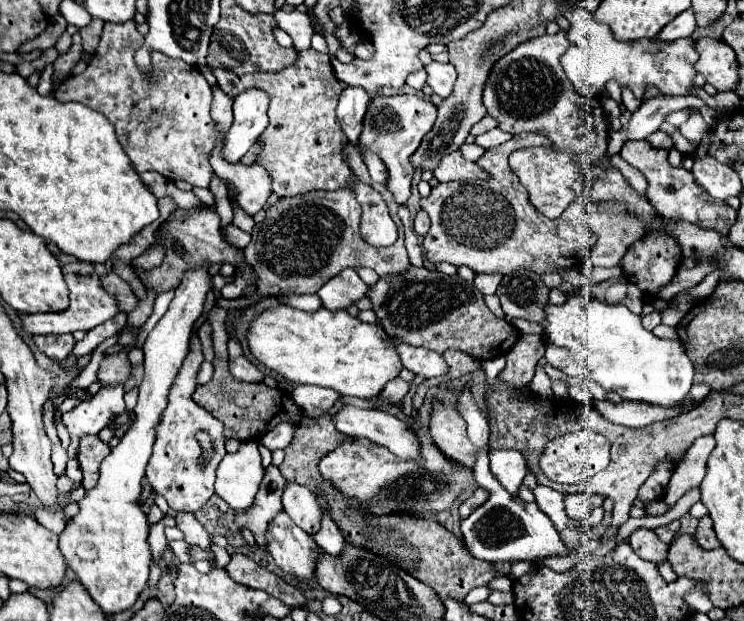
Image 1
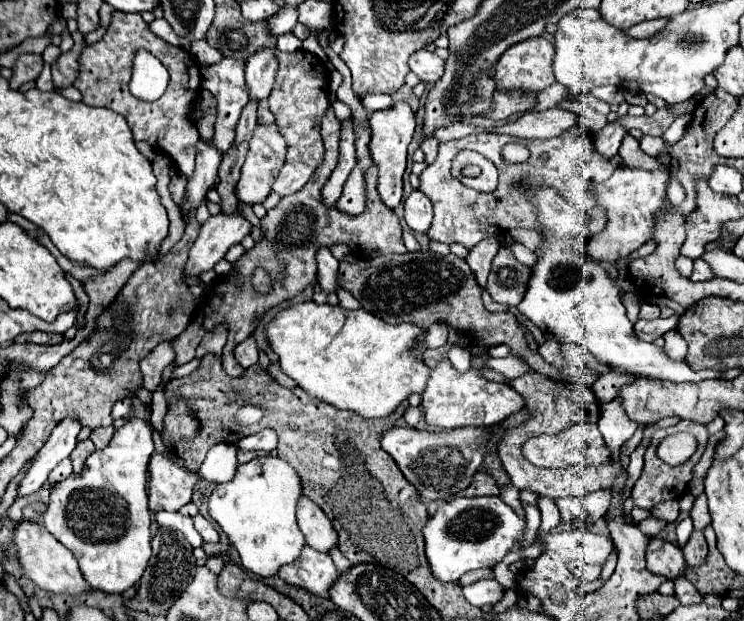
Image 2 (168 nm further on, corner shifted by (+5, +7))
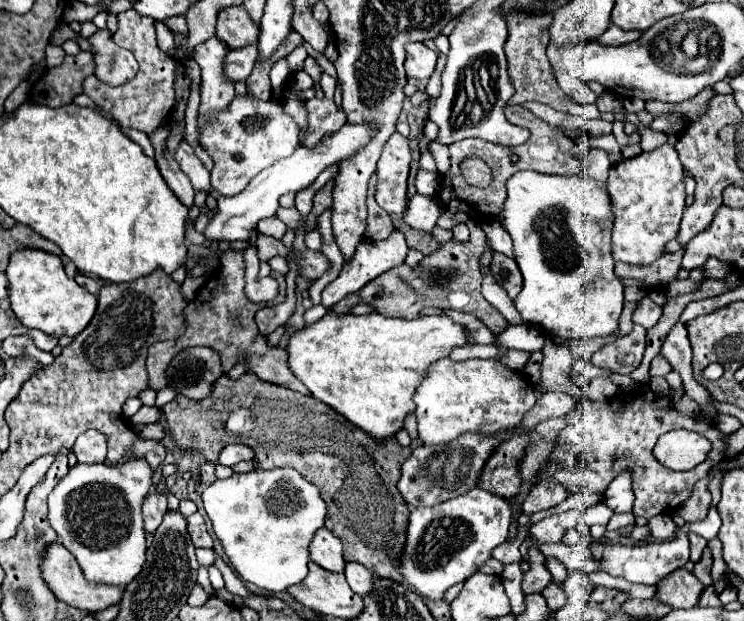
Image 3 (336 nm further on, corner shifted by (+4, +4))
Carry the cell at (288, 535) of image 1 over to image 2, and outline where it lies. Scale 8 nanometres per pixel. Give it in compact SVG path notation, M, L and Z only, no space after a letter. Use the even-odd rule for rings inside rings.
M308 545L302 549L302 555L292 565L284 565L278 573L282 581L302 587L324 599L328 599L328 591L338 575L340 573L330 555L318 553Z

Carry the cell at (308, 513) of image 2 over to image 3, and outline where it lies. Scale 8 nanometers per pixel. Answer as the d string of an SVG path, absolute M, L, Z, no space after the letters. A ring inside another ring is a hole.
M325 526L315 532L311 548L309 548L309 558L315 564L321 564L321 568L331 570L331 572L343 572L343 566L345 566L341 540L333 536Z

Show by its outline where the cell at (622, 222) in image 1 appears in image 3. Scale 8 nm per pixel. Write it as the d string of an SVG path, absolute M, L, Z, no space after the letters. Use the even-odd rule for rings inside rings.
M663 144L651 152L613 164L607 190L615 212L611 238L613 260L627 264L651 264L663 254L665 244L677 236L685 208L683 166L675 146Z

